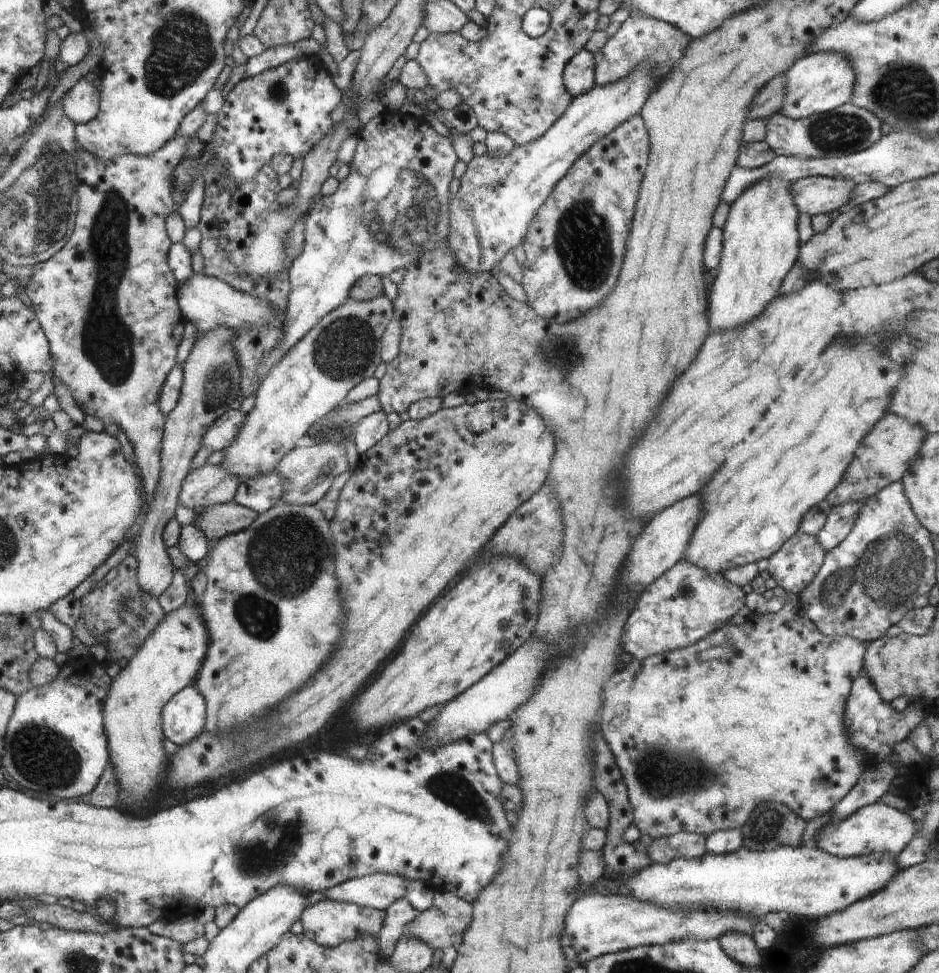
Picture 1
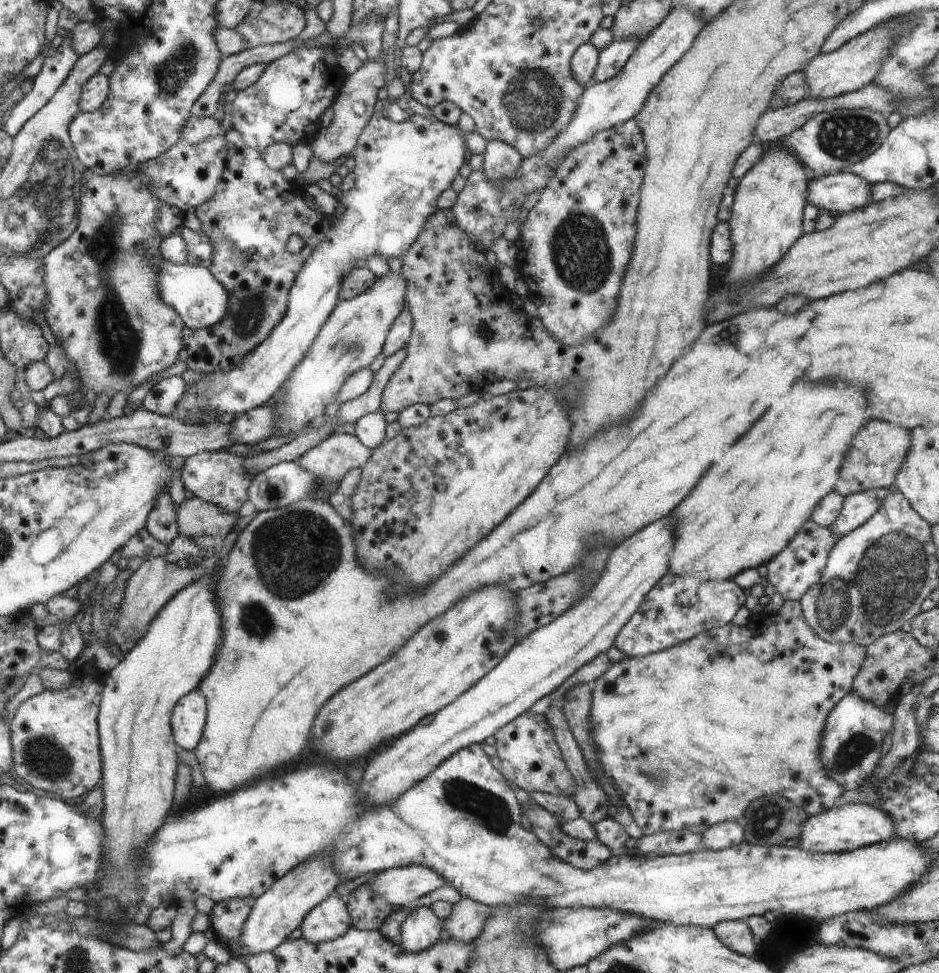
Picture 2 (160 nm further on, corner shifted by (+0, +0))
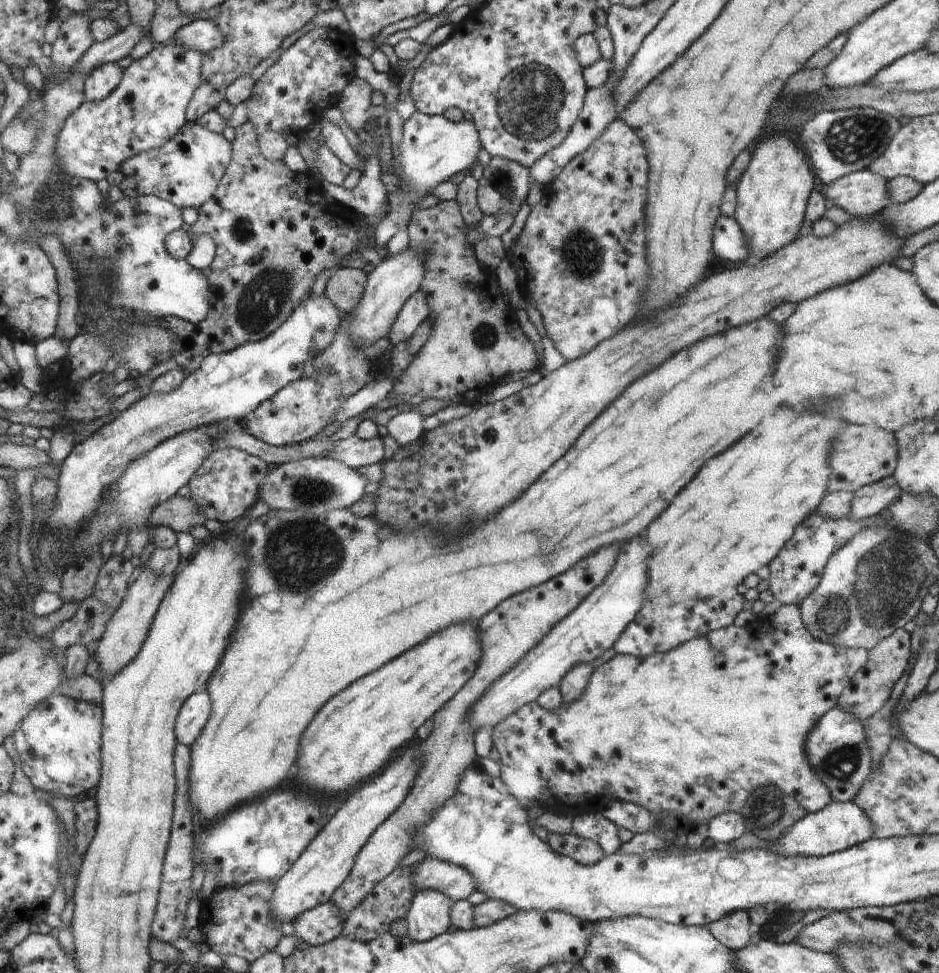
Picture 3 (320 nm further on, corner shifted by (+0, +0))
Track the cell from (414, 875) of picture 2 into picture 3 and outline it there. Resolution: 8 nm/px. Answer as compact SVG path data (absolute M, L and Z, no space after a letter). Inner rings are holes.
M428 856L417 868L415 885L419 890L440 891L453 901L478 892L477 878L469 870Z

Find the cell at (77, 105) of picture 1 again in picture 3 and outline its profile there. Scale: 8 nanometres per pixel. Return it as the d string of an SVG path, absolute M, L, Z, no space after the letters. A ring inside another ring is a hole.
M104 63L93 68L85 80L85 101L106 98L121 81L123 68L118 63Z

